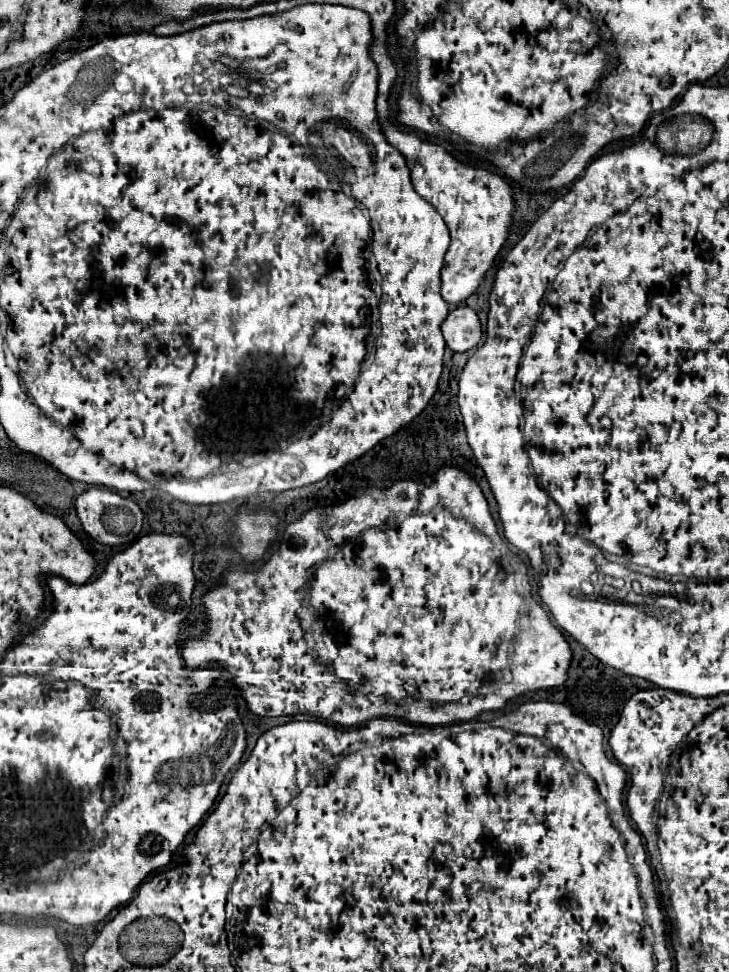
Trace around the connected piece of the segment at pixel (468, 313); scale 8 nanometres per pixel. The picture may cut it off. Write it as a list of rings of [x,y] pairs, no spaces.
[[[457,307],[453,309],[441,325],[445,343],[453,351],[469,351],[481,339],[481,323],[473,309]]]

